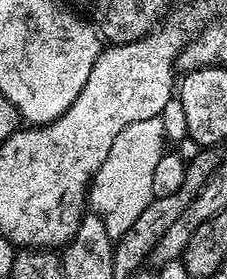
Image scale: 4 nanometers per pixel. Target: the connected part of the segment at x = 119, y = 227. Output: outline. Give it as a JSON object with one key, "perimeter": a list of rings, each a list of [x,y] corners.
{"perimeter":[[[152,117],[143,119],[124,128],[111,143],[111,151],[107,151],[107,159],[93,176],[89,187],[87,201],[103,219],[103,227],[107,227],[107,235],[114,239],[131,231],[131,223],[143,215],[143,207],[147,207],[154,195],[152,180],[159,159],[167,153],[165,147],[164,118]]]}

